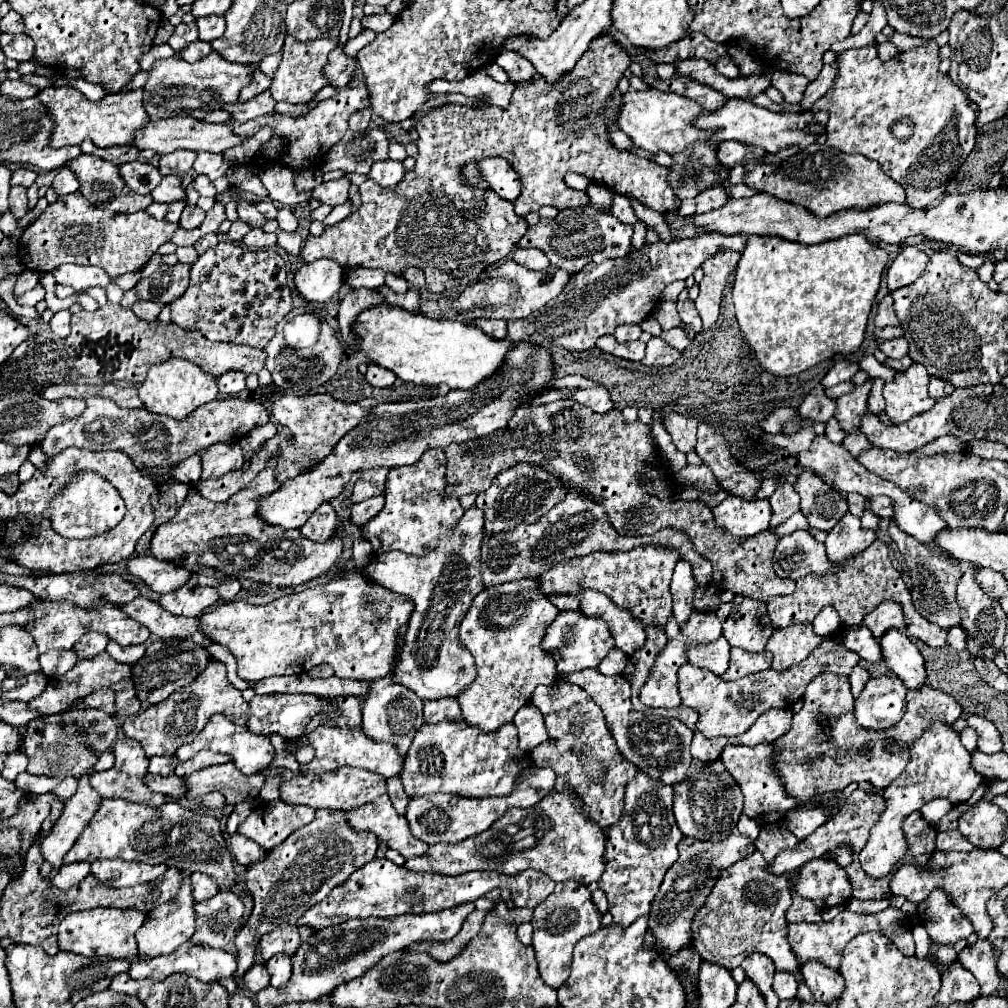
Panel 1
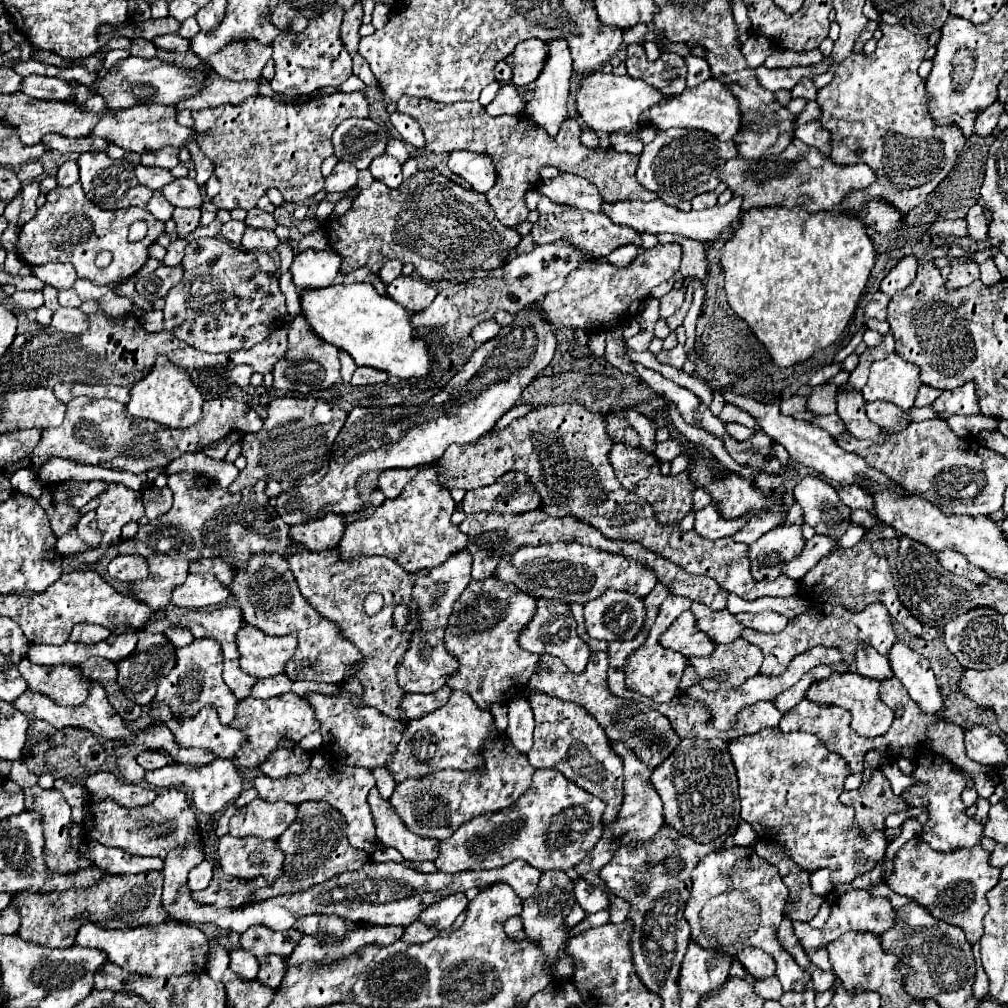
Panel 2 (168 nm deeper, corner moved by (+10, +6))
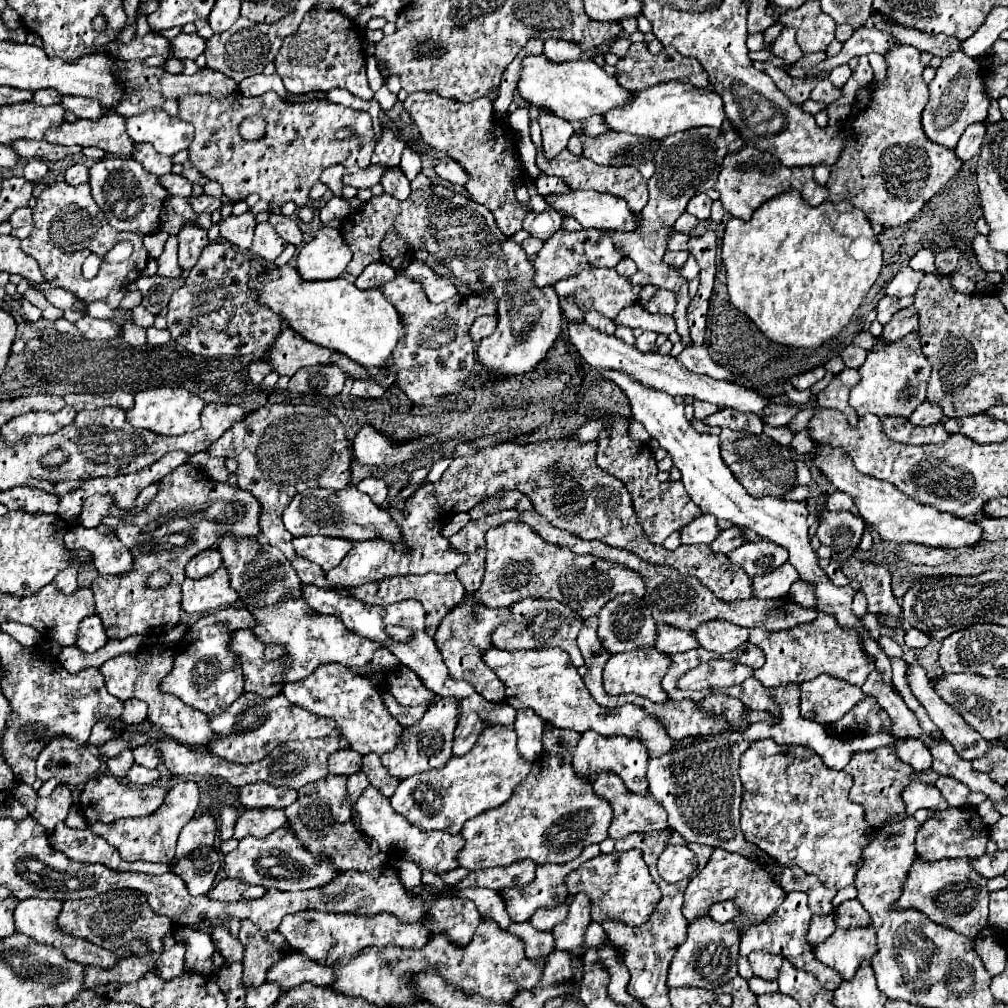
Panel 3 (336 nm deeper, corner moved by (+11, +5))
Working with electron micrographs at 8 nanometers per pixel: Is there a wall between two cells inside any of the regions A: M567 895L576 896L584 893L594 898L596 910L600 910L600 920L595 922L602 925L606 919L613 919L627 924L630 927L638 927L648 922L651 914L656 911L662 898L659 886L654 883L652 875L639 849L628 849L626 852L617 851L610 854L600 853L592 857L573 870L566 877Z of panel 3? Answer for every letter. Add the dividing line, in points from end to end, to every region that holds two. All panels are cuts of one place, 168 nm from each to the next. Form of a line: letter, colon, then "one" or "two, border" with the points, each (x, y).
A: one

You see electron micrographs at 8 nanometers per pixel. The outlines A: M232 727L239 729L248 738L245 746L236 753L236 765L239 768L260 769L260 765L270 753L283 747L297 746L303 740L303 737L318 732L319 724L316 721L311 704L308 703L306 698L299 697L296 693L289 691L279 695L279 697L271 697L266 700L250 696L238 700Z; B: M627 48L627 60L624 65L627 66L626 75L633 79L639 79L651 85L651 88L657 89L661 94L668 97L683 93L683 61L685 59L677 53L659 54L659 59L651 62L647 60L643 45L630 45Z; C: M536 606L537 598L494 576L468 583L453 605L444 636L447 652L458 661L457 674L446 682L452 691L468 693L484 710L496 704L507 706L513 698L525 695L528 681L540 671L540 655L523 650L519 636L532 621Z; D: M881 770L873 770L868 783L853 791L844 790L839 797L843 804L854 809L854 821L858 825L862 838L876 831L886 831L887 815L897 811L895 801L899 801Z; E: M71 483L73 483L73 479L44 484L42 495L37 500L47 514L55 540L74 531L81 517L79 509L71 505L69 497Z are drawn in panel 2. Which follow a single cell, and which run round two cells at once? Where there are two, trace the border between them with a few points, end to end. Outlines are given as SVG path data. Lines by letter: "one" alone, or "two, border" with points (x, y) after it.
A: one
B: one
C: one
D: one
E: one

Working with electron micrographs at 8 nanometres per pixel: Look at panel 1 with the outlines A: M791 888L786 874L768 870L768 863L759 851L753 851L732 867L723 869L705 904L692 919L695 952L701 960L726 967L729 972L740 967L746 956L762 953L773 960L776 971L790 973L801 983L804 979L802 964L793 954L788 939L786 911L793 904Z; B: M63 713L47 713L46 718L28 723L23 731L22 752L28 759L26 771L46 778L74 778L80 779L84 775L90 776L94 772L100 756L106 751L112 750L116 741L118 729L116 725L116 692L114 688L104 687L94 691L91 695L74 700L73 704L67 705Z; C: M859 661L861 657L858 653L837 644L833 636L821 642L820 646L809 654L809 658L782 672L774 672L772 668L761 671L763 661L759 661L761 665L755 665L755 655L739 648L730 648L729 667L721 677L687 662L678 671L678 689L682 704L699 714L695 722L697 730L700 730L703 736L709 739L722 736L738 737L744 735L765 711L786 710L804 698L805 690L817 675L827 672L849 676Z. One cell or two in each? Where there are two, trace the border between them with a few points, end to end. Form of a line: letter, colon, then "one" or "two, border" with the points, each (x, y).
A: one
B: two, border (64, 712), (74, 709), (102, 709), (114, 717)
C: two, border (760, 671), (753, 672), (735, 681), (728, 681), (720, 677)

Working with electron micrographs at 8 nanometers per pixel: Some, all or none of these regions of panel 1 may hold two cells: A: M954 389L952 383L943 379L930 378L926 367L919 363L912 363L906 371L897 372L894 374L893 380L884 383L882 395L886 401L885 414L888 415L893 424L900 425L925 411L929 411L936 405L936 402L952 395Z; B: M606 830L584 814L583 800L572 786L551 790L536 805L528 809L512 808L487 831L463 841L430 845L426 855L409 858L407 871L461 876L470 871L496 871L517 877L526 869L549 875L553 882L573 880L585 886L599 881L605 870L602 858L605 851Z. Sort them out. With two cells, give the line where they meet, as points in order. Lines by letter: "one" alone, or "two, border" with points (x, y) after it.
A: two, border (930, 378), (927, 392), (936, 401)
B: one

